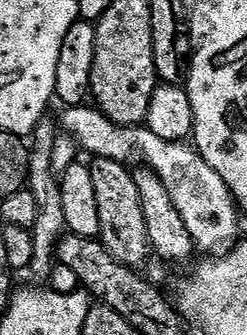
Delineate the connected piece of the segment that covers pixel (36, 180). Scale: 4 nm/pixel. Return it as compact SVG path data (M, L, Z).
M45 117L38 125L36 125L35 130L33 132L33 138L29 143L29 150L31 152L31 160L29 161L29 169L27 170L27 187L33 193L33 197L35 198L35 204L37 205L37 217L35 218L35 223L31 228L29 228L31 233L31 240L33 241L33 261L31 262L29 271L30 274L35 274L37 278L41 279L39 281L47 281L51 276L51 269L57 263L55 257L55 250L59 247L59 241L63 238L65 232L67 231L67 222L65 221L65 209L61 205L61 185L59 184L60 176L57 174L57 167L55 171L55 127L57 131L57 123L51 120L51 117Z

